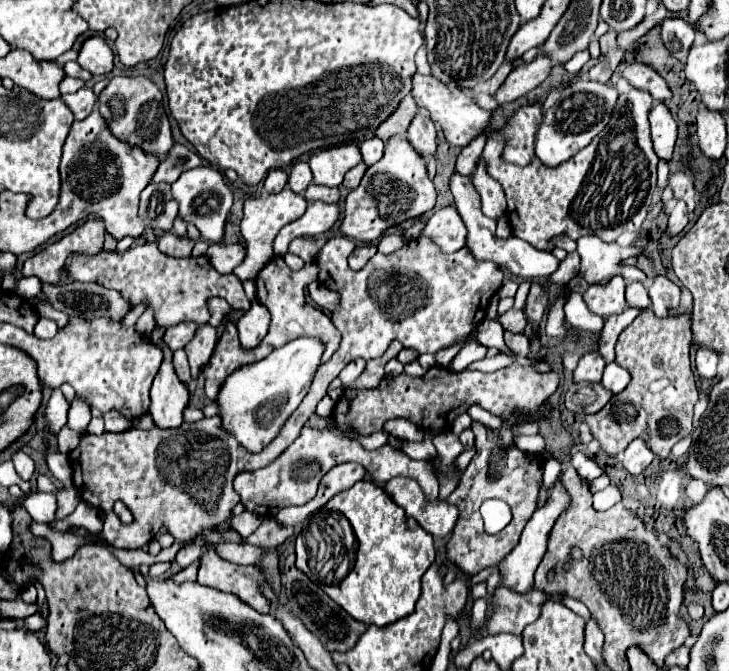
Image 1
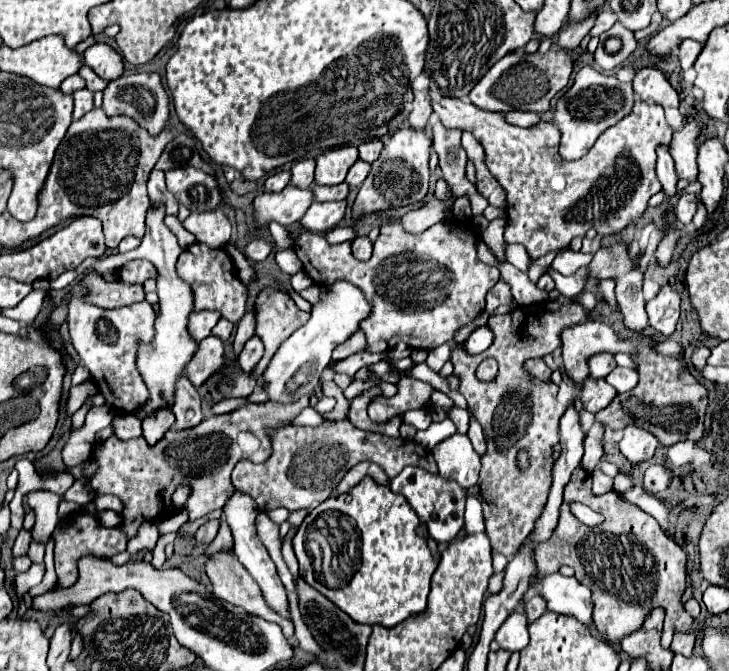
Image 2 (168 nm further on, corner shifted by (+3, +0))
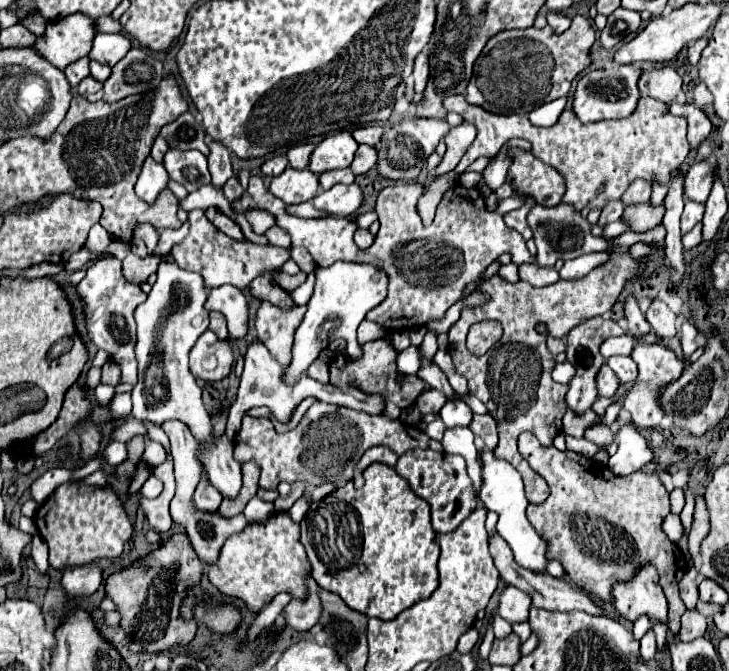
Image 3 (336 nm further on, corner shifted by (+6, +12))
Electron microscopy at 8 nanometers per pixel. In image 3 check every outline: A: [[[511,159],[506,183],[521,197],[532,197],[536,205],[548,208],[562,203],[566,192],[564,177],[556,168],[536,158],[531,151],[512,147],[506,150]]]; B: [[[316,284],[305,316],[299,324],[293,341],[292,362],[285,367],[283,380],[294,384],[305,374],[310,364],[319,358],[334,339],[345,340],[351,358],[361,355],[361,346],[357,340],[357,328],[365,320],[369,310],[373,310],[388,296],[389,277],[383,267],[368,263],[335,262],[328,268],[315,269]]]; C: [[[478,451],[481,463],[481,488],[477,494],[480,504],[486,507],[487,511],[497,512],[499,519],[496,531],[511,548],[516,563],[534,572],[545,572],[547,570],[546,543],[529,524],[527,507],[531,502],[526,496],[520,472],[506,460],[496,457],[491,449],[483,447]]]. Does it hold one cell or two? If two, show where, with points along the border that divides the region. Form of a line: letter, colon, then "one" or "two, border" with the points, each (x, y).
A: one
B: one
C: one

